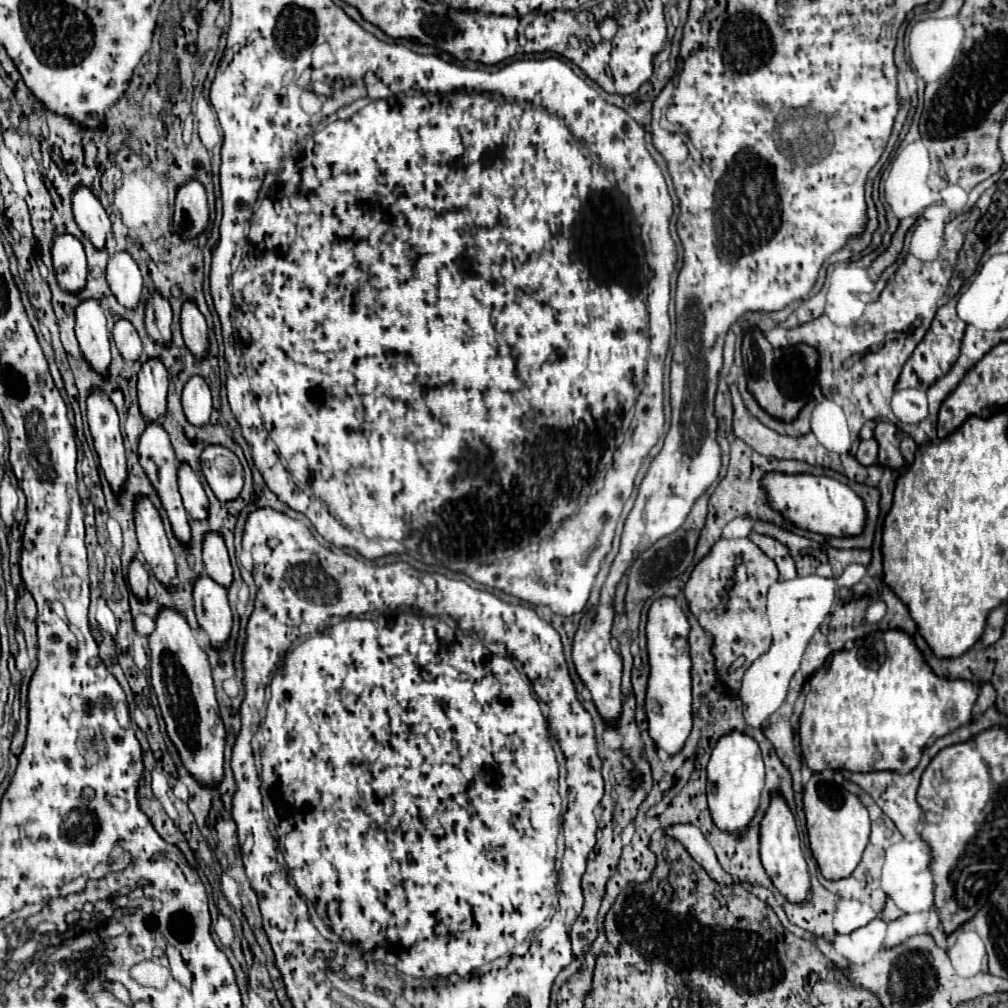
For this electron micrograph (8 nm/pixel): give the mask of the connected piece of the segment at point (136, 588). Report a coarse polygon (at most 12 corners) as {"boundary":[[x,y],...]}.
{"boundary":[[131,561],[127,581],[139,601],[147,601],[149,573]]}

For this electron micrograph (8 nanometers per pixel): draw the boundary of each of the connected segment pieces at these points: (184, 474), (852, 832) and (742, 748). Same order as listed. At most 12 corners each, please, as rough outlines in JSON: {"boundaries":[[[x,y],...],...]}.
{"boundaries":[[[179,465],[179,491],[191,519],[207,519],[209,501],[193,469]],[[813,773],[803,811],[825,879],[849,877],[869,841],[869,813]],[[723,735],[711,753],[713,823],[743,835],[759,809],[765,767],[755,739]]]}

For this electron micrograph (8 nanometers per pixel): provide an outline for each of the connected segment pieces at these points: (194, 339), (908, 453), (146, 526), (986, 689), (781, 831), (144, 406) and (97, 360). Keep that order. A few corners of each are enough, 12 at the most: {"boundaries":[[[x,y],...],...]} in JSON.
{"boundaries":[[[183,303],[181,331],[187,349],[203,359],[209,351],[205,317]],[[911,437],[901,441],[901,453],[907,465],[913,463],[917,451]],[[147,497],[135,503],[139,553],[169,587],[175,557],[161,517]],[[991,683],[979,687],[973,717],[985,713],[995,703]],[[775,795],[761,821],[761,863],[791,903],[811,891],[795,817]],[[161,361],[143,363],[137,383],[147,423],[167,411],[167,371]],[[97,299],[77,309],[75,333],[85,361],[109,375],[111,351]]]}

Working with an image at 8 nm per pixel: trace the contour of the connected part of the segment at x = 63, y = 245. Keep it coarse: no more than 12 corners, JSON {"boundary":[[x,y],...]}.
{"boundary":[[63,231],[51,253],[59,287],[85,289],[87,261],[81,241]]}

